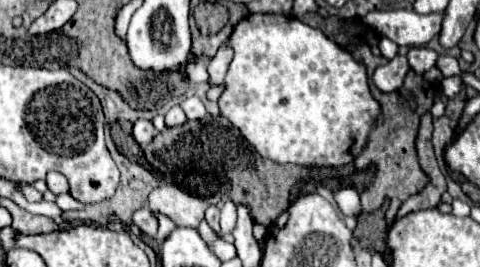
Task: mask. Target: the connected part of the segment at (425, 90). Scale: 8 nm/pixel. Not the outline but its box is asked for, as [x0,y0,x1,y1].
[355,70,435,212]

